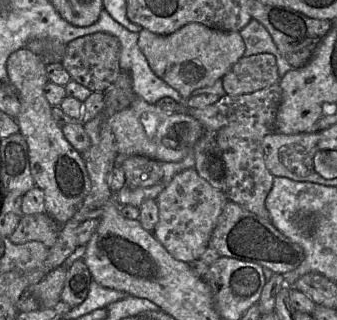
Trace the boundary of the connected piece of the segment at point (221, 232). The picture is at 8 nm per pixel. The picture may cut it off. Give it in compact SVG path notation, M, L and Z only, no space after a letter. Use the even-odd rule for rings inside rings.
M228 201L220 214L209 247L215 249L221 257L257 264L282 275L294 271L305 258L303 248L282 234L271 220L261 218L233 201Z

